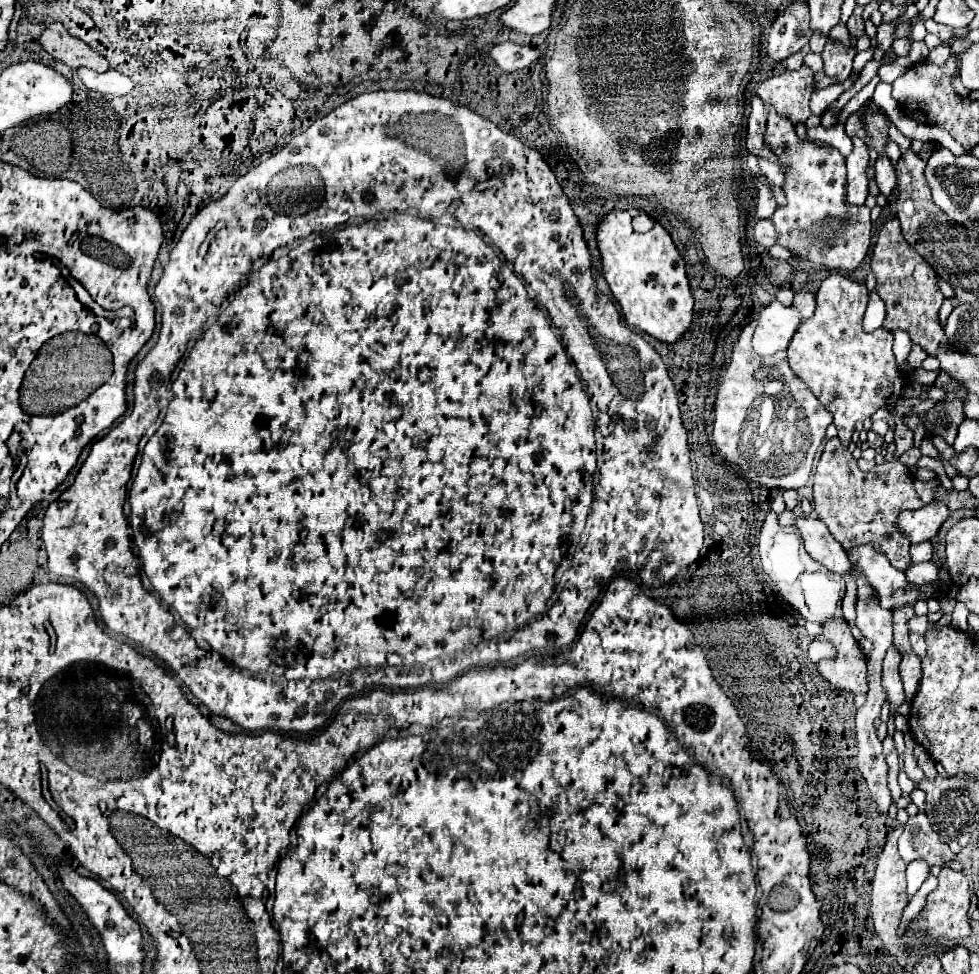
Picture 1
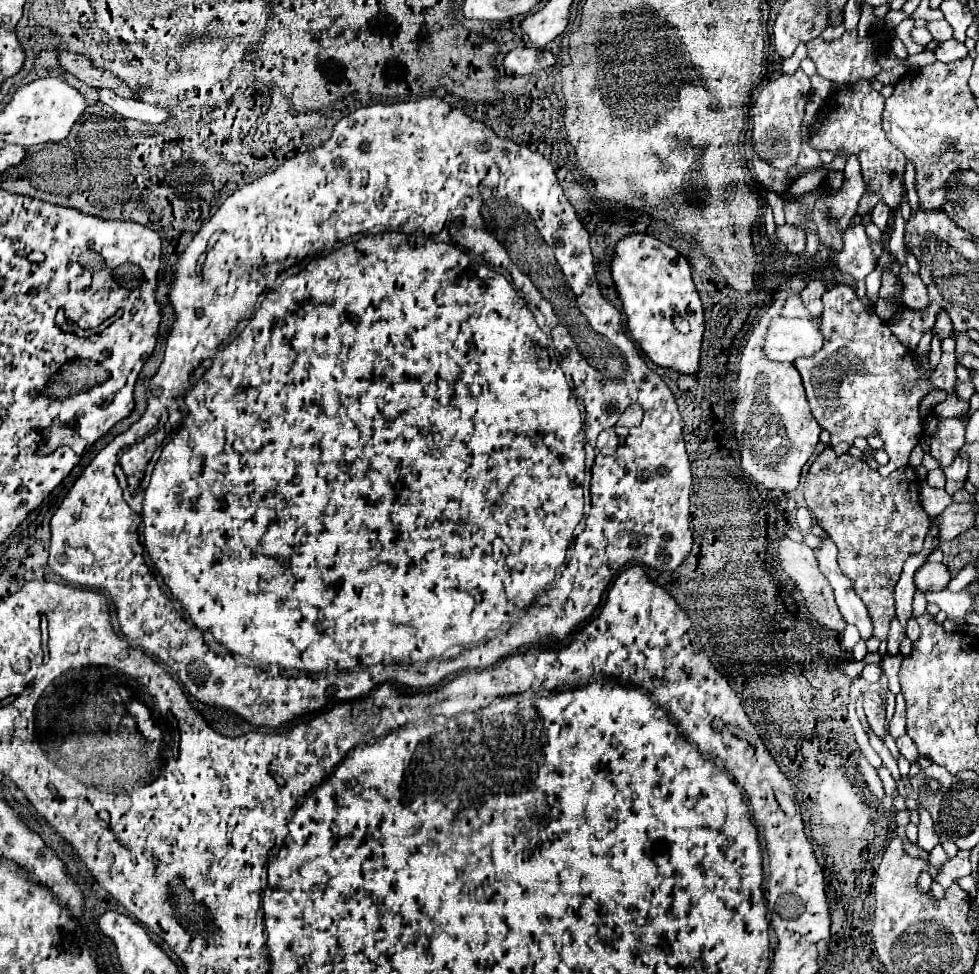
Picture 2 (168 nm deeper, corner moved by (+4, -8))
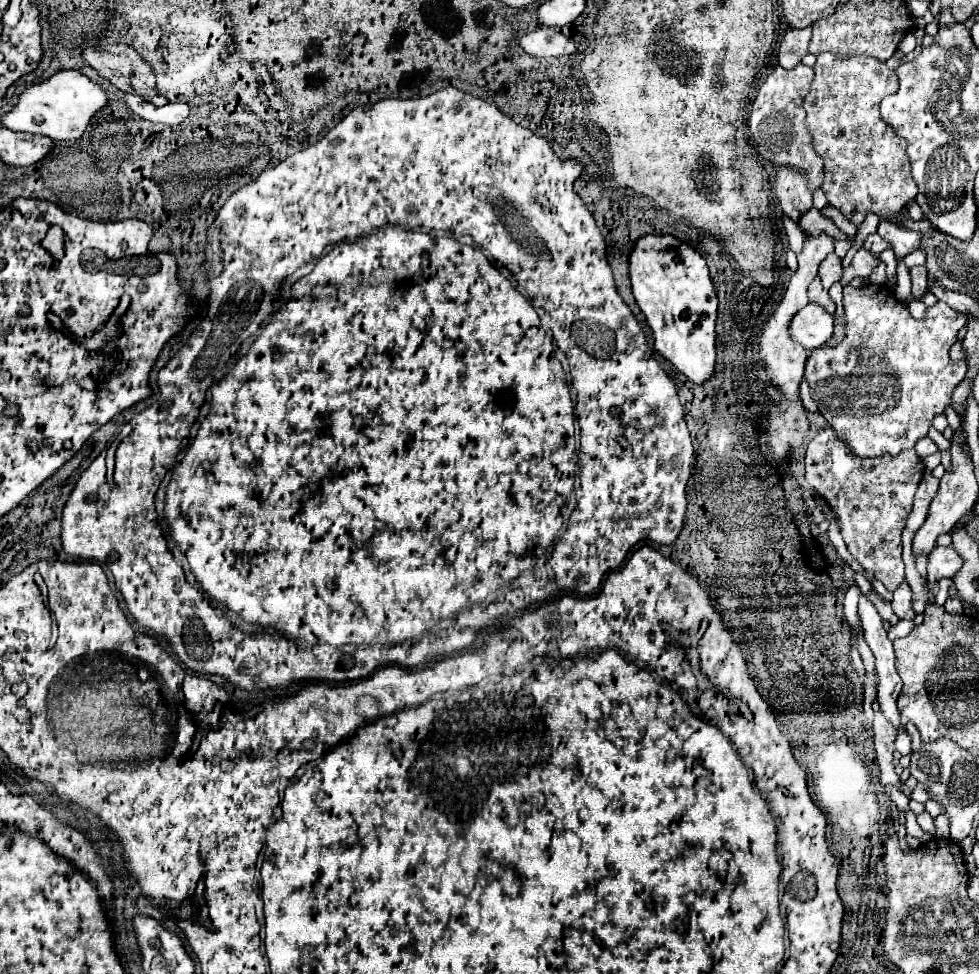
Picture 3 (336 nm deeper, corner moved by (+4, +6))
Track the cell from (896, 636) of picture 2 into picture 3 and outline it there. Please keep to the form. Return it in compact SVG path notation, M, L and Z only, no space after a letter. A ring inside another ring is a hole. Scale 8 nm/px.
M903 582L895 594L893 594L893 600L891 600L891 606L893 606L893 612L901 618L901 620L913 620L915 618L915 612L911 608L911 592L909 592L909 586Z

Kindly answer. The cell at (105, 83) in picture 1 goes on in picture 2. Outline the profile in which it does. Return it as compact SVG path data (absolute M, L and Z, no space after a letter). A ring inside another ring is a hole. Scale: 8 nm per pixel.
M99 90L99 100L105 102L107 106L111 106L123 118L133 118L133 120L139 120L145 124L161 124L171 118L171 114L163 108L157 108L157 106L151 106L151 104L145 104L139 100L119 98L113 90Z

